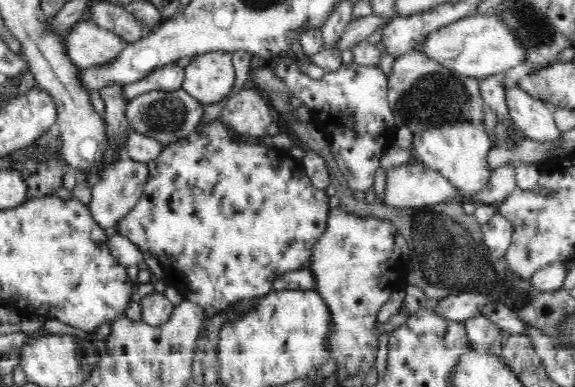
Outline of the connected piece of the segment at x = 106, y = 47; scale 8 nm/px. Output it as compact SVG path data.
M86 17L78 20L71 32L62 39L66 45L66 55L82 69L116 60L126 44L130 43L116 33L100 28Z

